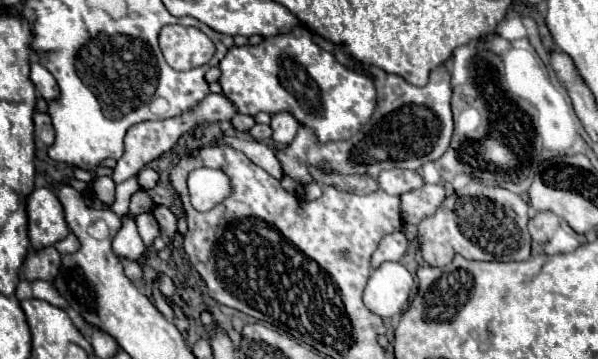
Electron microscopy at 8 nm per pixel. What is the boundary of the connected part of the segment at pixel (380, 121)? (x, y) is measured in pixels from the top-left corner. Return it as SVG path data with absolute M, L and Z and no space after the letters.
M354 58L350 60L372 76L378 92L378 104L370 122L364 124L364 128L354 138L342 142L318 142L318 138L314 138L314 134L310 134L306 126L300 126L292 144L276 154L278 160L282 162L284 174L300 180L302 184L308 184L312 182L312 176L308 174L306 166L312 164L318 168L330 168L338 174L368 174L376 178L380 170L388 168L418 170L422 164L438 160L446 152L454 128L450 110L452 82L448 68L444 64L434 68L430 72L428 84L418 88L398 74L388 74L382 68L366 66Z

